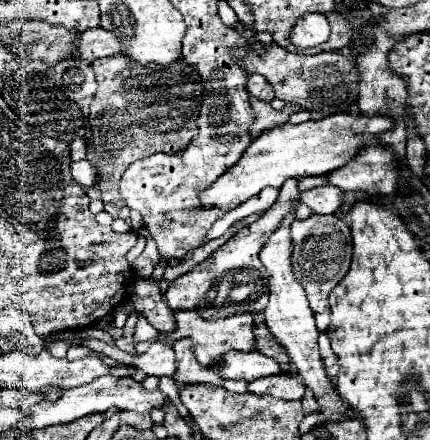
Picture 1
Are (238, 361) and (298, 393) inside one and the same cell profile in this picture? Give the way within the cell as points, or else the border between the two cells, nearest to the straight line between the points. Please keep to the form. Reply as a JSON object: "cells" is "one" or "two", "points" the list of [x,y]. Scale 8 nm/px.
{"cells":"two","points":[[250,382],[254,382],[257,381],[259,378],[266,378],[269,376],[281,376],[281,374],[285,372]]}

